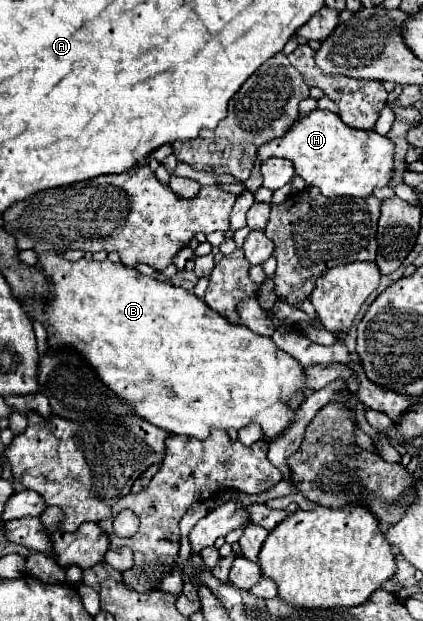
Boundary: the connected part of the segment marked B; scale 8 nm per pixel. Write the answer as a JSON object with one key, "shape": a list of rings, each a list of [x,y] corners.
{"shape":[[[40,254],[40,268],[46,270],[46,274],[50,274],[50,280],[54,282],[54,288],[52,288],[54,298],[52,298],[52,302],[50,302],[50,306],[46,310],[40,310],[40,306],[22,302],[28,316],[32,320],[40,320],[46,326],[50,346],[74,346],[74,350],[78,350],[90,362],[90,366],[94,366],[94,370],[102,378],[102,382],[112,392],[116,392],[118,398],[130,402],[134,406],[136,414],[142,416],[144,420],[148,420],[150,424],[154,424],[154,426],[158,426],[158,428],[162,428],[162,430],[166,430],[170,434],[182,434],[182,436],[190,436],[190,438],[198,438],[198,440],[210,436],[210,430],[216,430],[216,428],[224,430],[224,432],[228,432],[228,430],[238,432],[248,424],[258,424],[268,442],[278,438],[282,432],[286,432],[286,428],[290,428],[294,424],[296,410],[290,408],[286,398],[290,398],[290,394],[304,394],[304,392],[308,394],[304,366],[298,360],[294,360],[290,354],[282,352],[280,348],[274,348],[272,338],[254,334],[244,324],[234,326],[232,322],[228,322],[228,318],[222,318],[222,314],[214,312],[206,302],[202,302],[198,296],[184,290],[182,286],[174,286],[174,284],[168,284],[168,282],[154,280],[150,276],[140,274],[134,268],[126,268],[124,264],[114,264],[110,260],[96,262],[96,260],[86,260],[86,258],[82,258],[78,262],[70,262],[70,260],[64,260],[60,254]]]}

